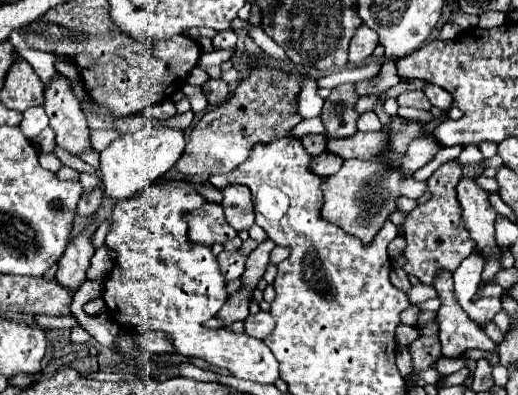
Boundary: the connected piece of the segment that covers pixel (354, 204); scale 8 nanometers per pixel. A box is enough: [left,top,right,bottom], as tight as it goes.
[322,117,426,243]

